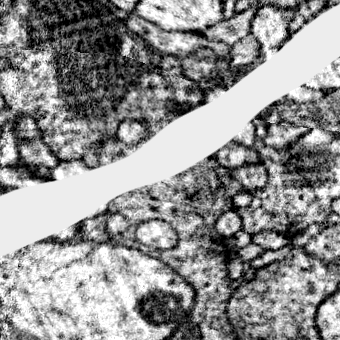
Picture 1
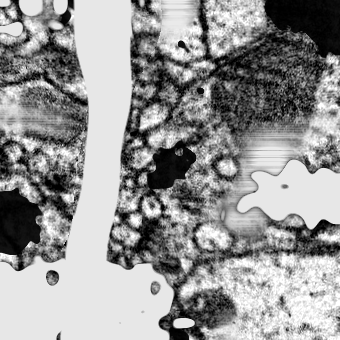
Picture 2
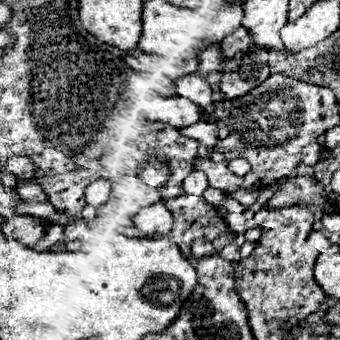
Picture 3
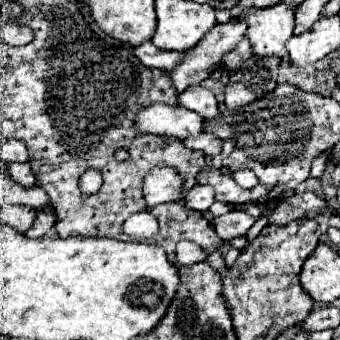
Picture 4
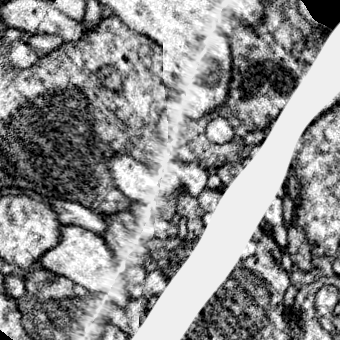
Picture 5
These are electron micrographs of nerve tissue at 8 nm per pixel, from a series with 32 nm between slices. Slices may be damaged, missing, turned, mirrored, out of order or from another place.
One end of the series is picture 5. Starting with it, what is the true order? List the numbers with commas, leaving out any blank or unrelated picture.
5, 4, 3, 2, 1

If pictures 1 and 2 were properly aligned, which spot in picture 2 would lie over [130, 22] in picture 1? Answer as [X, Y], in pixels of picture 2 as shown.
[208, 68]

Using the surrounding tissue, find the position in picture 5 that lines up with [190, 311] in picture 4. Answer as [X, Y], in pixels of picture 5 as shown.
[254, 84]

